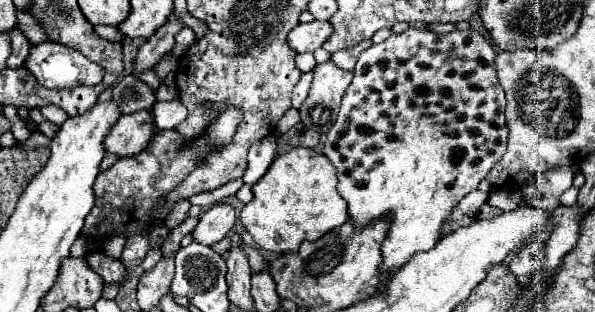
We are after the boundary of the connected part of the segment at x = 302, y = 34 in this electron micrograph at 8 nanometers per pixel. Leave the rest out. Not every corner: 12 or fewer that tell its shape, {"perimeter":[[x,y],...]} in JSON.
{"perimeter":[[329,22],[299,24],[287,34],[295,52],[313,52],[333,34]]}

